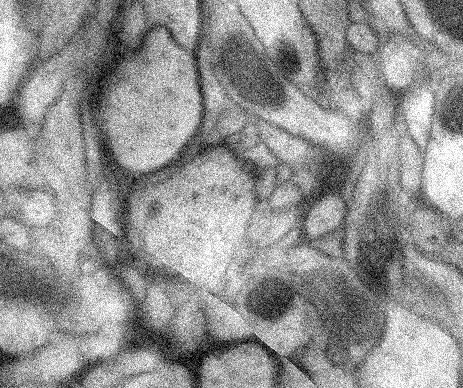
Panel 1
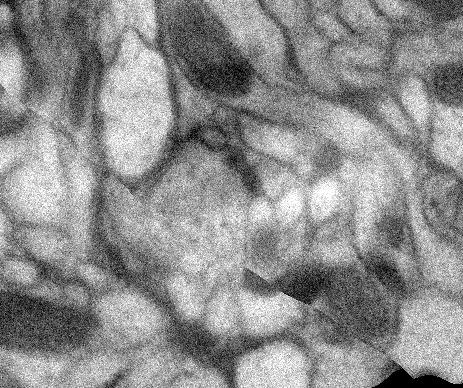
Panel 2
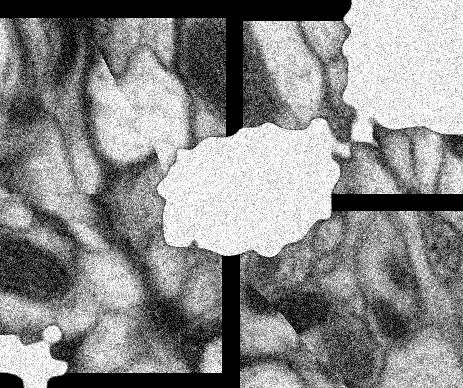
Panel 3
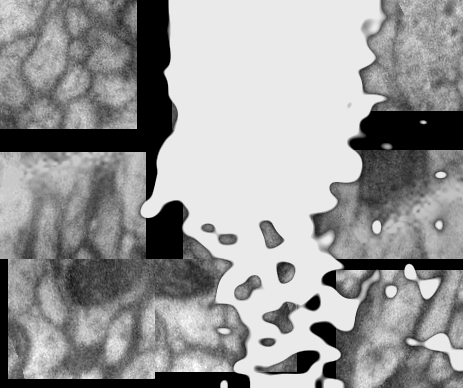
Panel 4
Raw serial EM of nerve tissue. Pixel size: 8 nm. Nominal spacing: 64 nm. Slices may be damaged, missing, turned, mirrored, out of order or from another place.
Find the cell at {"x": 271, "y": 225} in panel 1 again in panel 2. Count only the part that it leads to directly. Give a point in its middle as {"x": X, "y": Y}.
{"x": 291, "y": 207}

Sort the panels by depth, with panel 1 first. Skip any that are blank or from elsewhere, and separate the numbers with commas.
1, 2, 3, 4

